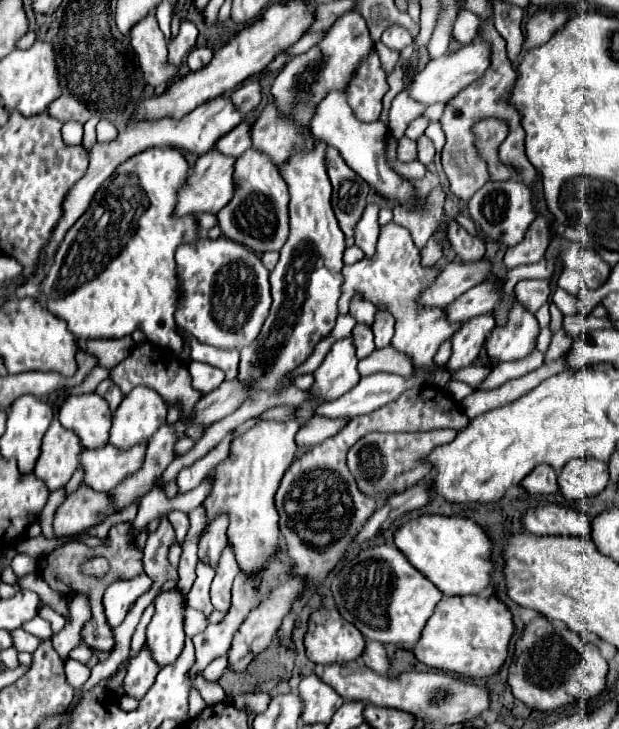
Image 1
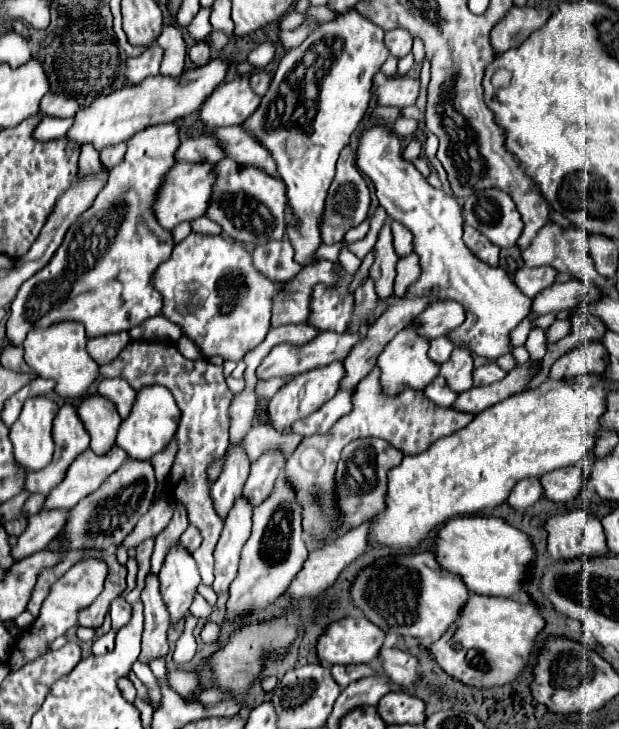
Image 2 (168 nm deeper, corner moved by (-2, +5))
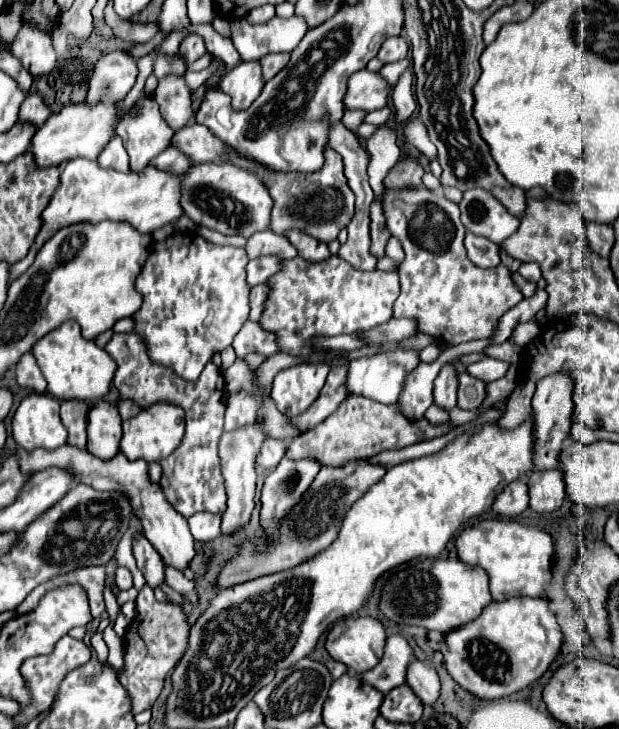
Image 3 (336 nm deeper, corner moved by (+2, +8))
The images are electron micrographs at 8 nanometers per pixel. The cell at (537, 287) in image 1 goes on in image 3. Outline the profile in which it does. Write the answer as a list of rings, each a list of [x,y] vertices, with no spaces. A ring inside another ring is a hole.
[[[522,263],[522,265],[520,265],[520,269],[518,269],[518,273],[520,273],[524,279],[532,281],[532,283],[538,283],[538,281],[540,281],[540,277],[542,277],[540,267],[538,267],[536,263]]]

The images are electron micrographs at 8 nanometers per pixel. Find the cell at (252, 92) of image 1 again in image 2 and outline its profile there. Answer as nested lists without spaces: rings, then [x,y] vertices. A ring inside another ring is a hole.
[[[258,70],[258,72],[254,72],[252,76],[250,76],[250,84],[252,84],[252,90],[256,92],[256,94],[266,94],[266,90],[268,90],[268,86],[270,86],[270,80],[272,80],[272,76],[266,72],[266,70]]]

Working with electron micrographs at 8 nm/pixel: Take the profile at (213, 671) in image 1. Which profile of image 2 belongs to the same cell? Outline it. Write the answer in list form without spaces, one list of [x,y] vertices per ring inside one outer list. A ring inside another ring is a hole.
[[[206,620],[204,626],[202,626],[202,630],[200,630],[200,638],[202,638],[204,642],[214,642],[214,640],[218,638],[218,626],[216,626],[214,622]]]

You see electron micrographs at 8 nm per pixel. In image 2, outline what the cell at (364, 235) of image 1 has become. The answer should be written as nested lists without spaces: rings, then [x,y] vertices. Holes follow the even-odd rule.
[[[364,220],[360,226],[352,228],[352,230],[350,230],[350,232],[344,236],[346,244],[352,244],[352,242],[358,242],[358,240],[362,240],[362,238],[368,234],[368,230],[370,230],[370,224],[368,224],[368,220]]]

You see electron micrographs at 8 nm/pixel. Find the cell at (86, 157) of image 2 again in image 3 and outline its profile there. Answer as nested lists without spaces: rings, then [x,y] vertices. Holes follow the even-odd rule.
[[[72,159],[72,163],[64,163],[60,175],[60,189],[52,195],[48,207],[42,213],[42,229],[30,249],[30,253],[20,261],[10,265],[8,285],[18,279],[34,261],[36,251],[62,227],[80,223],[80,221],[126,221],[142,233],[154,233],[156,229],[176,223],[184,209],[180,207],[180,179],[184,175],[172,175],[168,171],[160,171],[156,167],[146,167],[142,173],[120,173],[114,169],[104,169],[96,161],[90,159]]]

